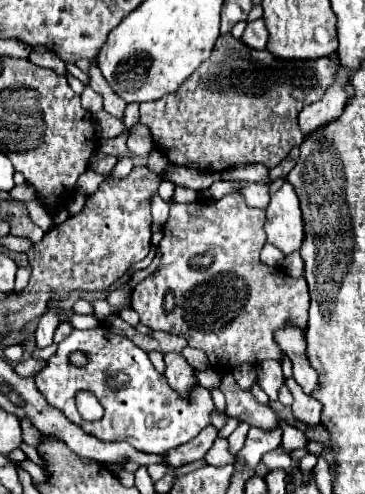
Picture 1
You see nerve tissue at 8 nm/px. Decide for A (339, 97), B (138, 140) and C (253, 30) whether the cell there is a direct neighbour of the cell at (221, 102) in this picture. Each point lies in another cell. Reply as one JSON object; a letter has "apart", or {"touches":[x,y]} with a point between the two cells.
{"A":{"touches":[315,100]},"B":{"touches":[149,132]},"C":{"touches":[252,46]}}

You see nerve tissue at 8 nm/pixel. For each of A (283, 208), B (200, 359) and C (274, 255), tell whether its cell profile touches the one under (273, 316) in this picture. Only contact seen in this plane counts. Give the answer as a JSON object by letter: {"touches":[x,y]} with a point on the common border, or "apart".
{"A":{"touches":[263,225]},"B":{"touches":[203,352]},"C":{"touches":[265,262]}}

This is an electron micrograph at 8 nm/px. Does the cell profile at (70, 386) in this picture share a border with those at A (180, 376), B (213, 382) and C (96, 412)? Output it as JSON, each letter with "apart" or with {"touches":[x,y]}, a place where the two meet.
{"A":{"touches":[177,392]},"B":{"touches":[204,388]},"C":{"touches":[96,399]}}

